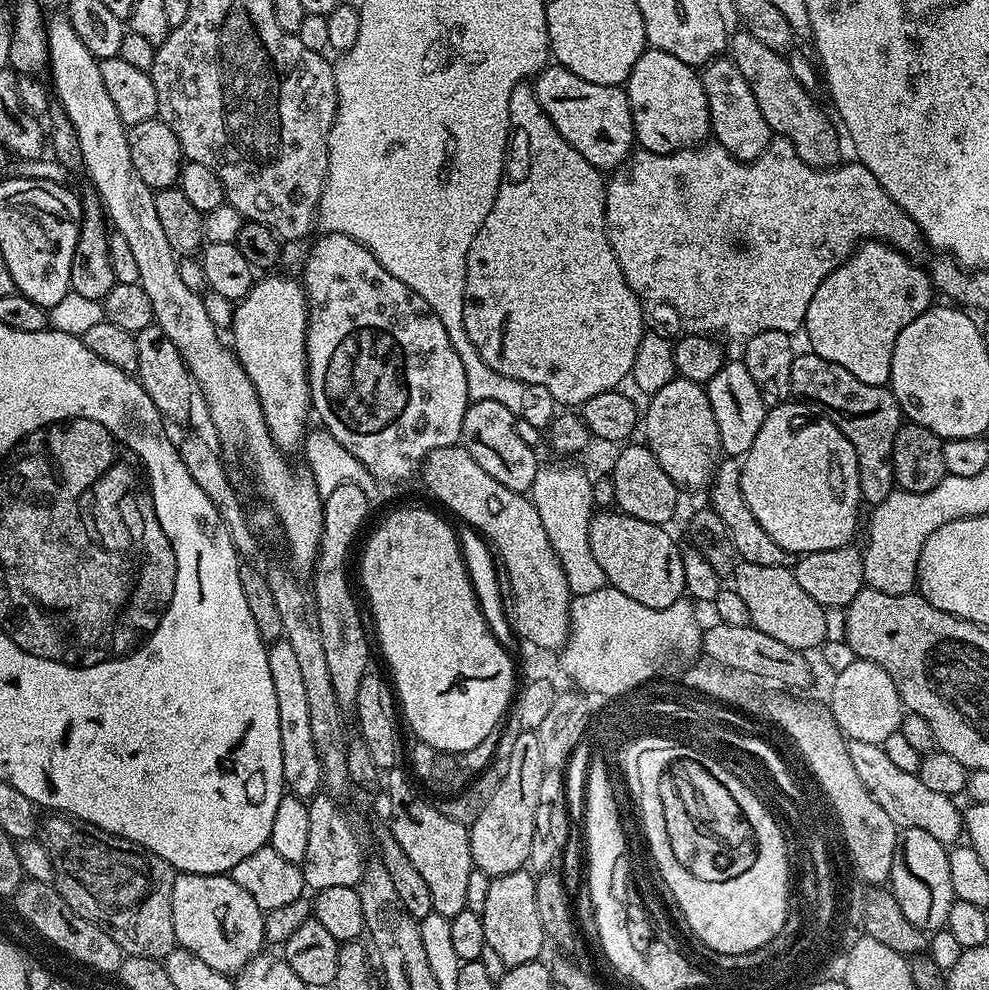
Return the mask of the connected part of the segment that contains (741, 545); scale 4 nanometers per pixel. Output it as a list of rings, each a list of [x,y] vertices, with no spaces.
[[[721,459],[720,467],[717,468],[710,485],[710,493],[712,492],[710,507],[714,510],[714,514],[718,514],[718,518],[722,518],[722,522],[726,525],[726,530],[734,542],[736,555],[743,563],[795,569],[797,553],[782,550],[782,546],[778,546],[778,542],[774,542],[774,538],[770,538],[770,534],[766,534],[766,530],[762,530],[762,525],[758,523],[758,518],[754,518],[750,506],[746,506],[746,494],[742,494],[741,467],[739,459]]]

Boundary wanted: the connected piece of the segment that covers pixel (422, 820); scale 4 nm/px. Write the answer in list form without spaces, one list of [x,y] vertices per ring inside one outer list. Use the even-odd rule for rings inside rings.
[[[400,766],[387,769],[386,792],[388,788],[388,816],[390,827],[403,853],[410,858],[411,865],[422,874],[430,899],[432,911],[449,918],[466,911],[466,885],[474,870],[470,854],[469,825],[446,818],[435,803],[427,804],[414,789],[408,785]]]

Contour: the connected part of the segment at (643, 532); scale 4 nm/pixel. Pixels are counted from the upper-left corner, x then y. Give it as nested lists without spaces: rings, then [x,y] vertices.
[[[600,510],[589,526],[590,550],[602,566],[607,583],[622,590],[626,598],[642,602],[642,606],[665,608],[678,602],[684,595],[682,548],[663,524],[642,522],[642,518],[627,516],[619,510]]]

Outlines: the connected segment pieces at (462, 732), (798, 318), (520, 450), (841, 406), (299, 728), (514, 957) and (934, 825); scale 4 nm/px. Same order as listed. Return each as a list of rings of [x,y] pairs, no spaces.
[[[400,508],[390,513],[364,544],[360,584],[368,595],[368,604],[376,619],[376,636],[396,683],[394,692],[402,716],[408,719],[413,737],[440,752],[474,750],[486,734],[499,729],[504,711],[507,708],[509,711],[513,703],[514,685],[508,680],[508,671],[514,667],[514,661],[508,657],[511,656],[509,649],[500,645],[491,633],[479,608],[464,565],[457,529],[452,529],[428,508]]]
[[[783,138],[773,139],[757,160],[750,161],[734,158],[722,145],[715,142],[680,148],[670,154],[636,150],[611,179],[607,181],[604,190],[608,241],[614,250],[614,258],[618,258],[624,280],[632,287],[633,292],[645,301],[657,300],[660,304],[669,304],[680,315],[685,333],[713,338],[729,336],[732,340],[740,340],[739,342],[747,342],[754,334],[762,334],[762,330],[782,330],[796,334],[796,331],[799,333],[803,329],[806,310],[810,310],[810,298],[814,298],[818,286],[822,286],[822,282],[833,269],[828,260],[828,216],[831,212],[865,212],[870,207],[870,177],[864,164],[844,162],[835,168],[806,166],[806,162],[798,158],[798,150],[794,150],[792,143]]]
[[[471,402],[462,422],[460,439],[470,458],[474,458],[474,462],[478,462],[478,466],[482,466],[490,478],[502,482],[502,486],[510,490],[528,494],[535,482],[538,462],[535,450],[524,441],[516,420],[517,413],[506,410],[506,406],[501,406],[498,402]]]
[[[798,354],[790,366],[790,386],[792,396],[799,403],[807,404],[809,408],[815,410],[819,415],[825,416],[854,446],[854,454],[858,458],[858,482],[860,483],[860,499],[865,505],[875,506],[886,502],[886,498],[894,491],[896,479],[892,473],[892,451],[894,450],[894,438],[898,434],[902,423],[902,413],[900,404],[896,401],[896,395],[887,387],[878,384],[867,384],[858,382],[850,370],[842,370],[834,362],[815,354]]]
[[[285,638],[273,640],[267,645],[270,662],[270,678],[274,681],[274,694],[278,697],[278,734],[282,742],[282,778],[285,789],[293,796],[311,798],[321,791],[323,785],[322,762],[314,746],[310,730],[309,701],[301,677],[296,653]]]
[[[528,870],[490,879],[490,891],[486,894],[486,906],[480,917],[486,930],[486,944],[502,957],[505,969],[540,960],[540,951],[546,945],[541,919],[538,918],[537,901],[534,899],[536,879]]]
[[[848,740],[848,753],[850,762],[854,762],[854,770],[858,772],[858,778],[862,778],[862,786],[870,790],[874,802],[878,802],[878,806],[886,810],[890,822],[894,822],[897,829],[926,830],[926,834],[938,838],[938,842],[945,846],[955,845],[961,839],[962,812],[959,807],[956,809],[957,801],[953,797],[929,790],[920,781],[919,775],[906,774],[906,770],[894,766],[894,762],[890,762],[887,757],[886,750],[879,744]]]

